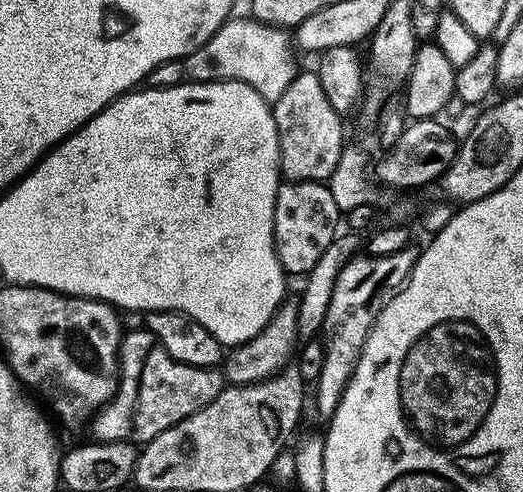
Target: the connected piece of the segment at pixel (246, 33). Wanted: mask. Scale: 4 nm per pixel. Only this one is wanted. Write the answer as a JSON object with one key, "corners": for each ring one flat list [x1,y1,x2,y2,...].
{"corners":[[250,16,232,17,223,23,201,48,187,55,185,74,192,82,244,82,252,86,268,104,273,104,294,80,296,47,286,29,267,26]]}

